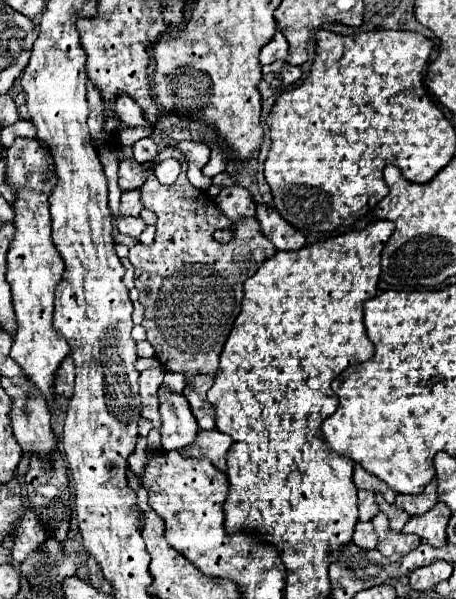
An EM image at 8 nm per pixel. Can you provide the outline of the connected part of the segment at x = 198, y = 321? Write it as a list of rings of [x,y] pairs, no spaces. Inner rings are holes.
[[[164,146],[158,160],[166,158],[180,160],[182,172],[170,186],[160,184],[150,174],[148,182],[140,188],[142,204],[158,216],[156,240],[152,246],[132,246],[128,260],[136,268],[136,288],[144,306],[142,324],[148,332],[148,342],[156,350],[156,358],[166,370],[182,372],[190,380],[196,374],[216,374],[220,352],[240,314],[242,284],[276,254],[276,248],[268,238],[262,238],[256,218],[238,220],[236,236],[230,244],[216,242],[212,234],[230,228],[234,222],[218,210],[208,192],[190,184],[186,178],[188,164],[178,146]],[[142,274],[148,274],[146,284],[138,280]]]

